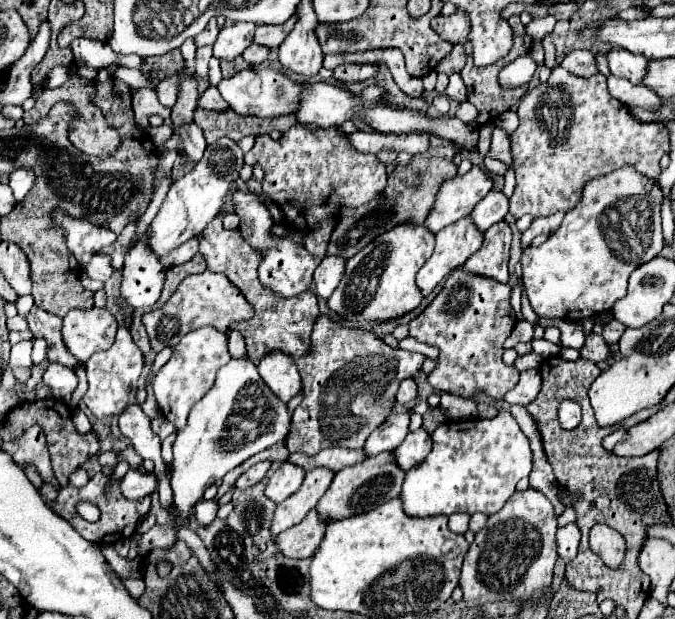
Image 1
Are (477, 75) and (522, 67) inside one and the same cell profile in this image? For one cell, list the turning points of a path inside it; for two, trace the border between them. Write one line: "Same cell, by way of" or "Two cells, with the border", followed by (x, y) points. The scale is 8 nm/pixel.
Two cells, with the border (529, 54), (517, 58), (511, 64), (507, 64), (501, 70), (499, 80), (507, 88), (516, 88), (531, 83)

